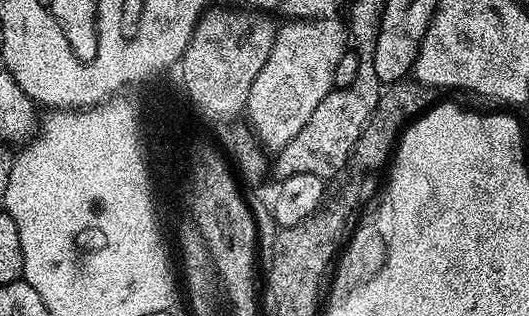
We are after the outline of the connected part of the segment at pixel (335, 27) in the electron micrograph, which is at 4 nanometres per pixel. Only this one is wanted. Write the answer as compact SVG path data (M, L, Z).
M336 16L311 20L288 20L276 31L270 60L250 84L246 107L247 125L261 147L280 150L290 143L310 119L318 104L334 89L334 68L346 52L346 26Z

